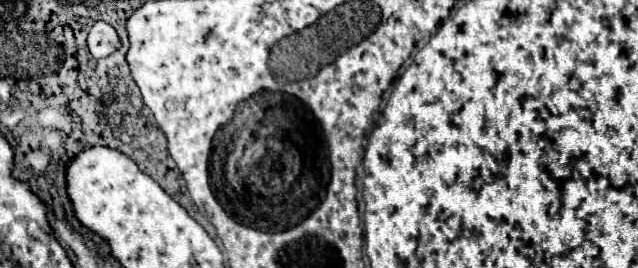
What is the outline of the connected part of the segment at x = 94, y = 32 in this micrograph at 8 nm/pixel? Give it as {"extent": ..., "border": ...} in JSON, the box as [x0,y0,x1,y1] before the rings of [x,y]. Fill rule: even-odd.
{"extent":[88,21,120,59],"border":[[[98,21],[88,33],[88,49],[94,59],[102,59],[112,55],[120,47],[118,33],[112,29],[112,25]]]}

